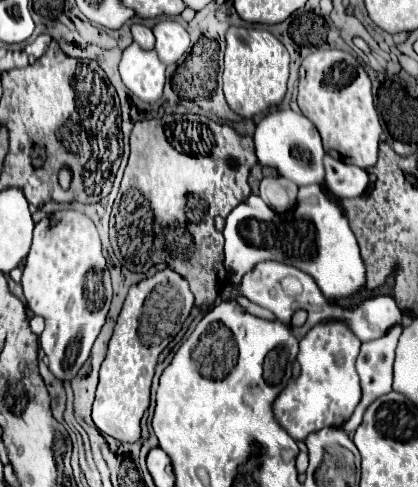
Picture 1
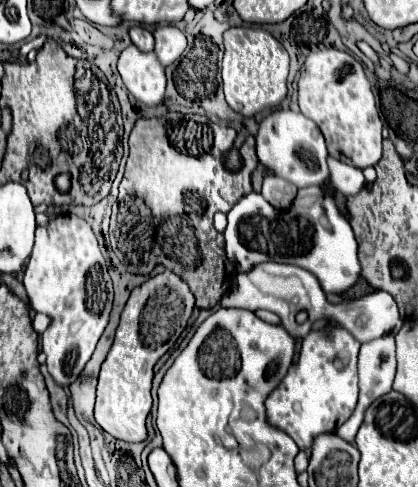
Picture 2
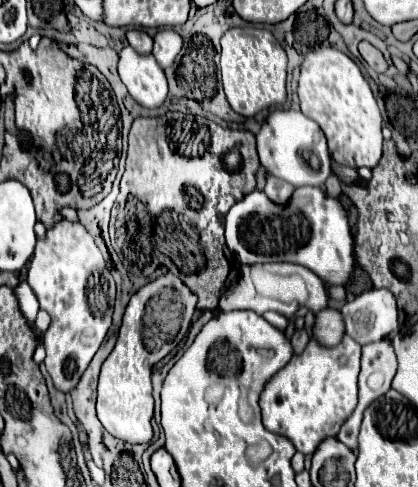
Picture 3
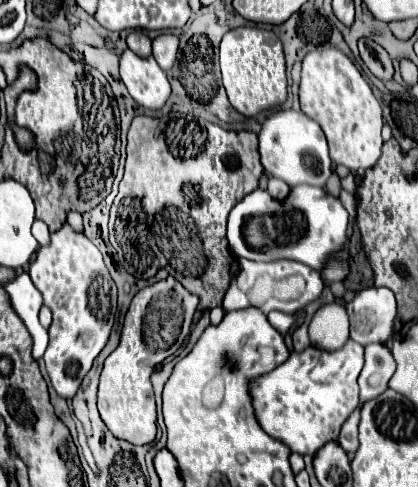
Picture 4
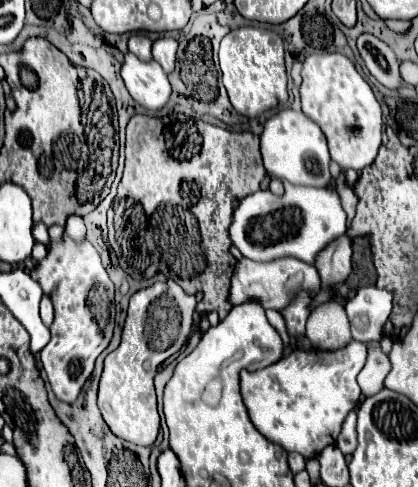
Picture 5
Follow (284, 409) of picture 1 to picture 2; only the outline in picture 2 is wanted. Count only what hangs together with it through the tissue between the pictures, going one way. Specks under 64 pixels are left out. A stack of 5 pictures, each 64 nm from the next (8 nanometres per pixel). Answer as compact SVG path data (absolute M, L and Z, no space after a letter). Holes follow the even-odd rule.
M328 324L324 328L312 330L302 340L298 364L290 366L288 376L268 396L268 422L290 434L300 450L310 448L314 436L324 432L336 432L336 428L340 426L340 418L344 424L344 420L348 420L354 412L358 402L358 350L360 342L338 324Z

